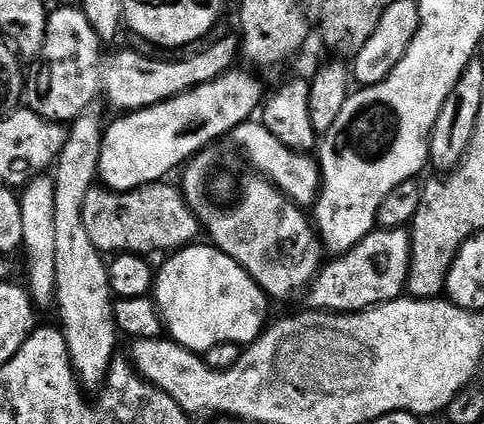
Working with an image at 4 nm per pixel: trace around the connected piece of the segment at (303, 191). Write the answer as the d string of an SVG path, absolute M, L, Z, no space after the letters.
M250 119L235 127L231 134L239 148L245 152L245 157L250 161L252 168L266 181L271 182L287 200L294 201L302 209L309 211L317 204L317 196L321 194L321 166L316 160L312 161L309 153L297 153L291 147L279 143L271 131L262 125L260 120Z

